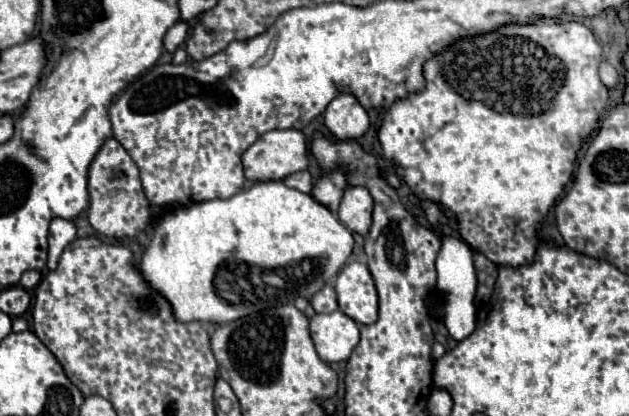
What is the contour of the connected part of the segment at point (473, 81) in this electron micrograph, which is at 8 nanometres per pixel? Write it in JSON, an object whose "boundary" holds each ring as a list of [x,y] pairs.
{"boundary":[[[541,22],[541,24],[509,24],[505,28],[499,28],[497,32],[475,36],[469,40],[461,40],[453,46],[449,46],[443,54],[433,56],[425,62],[423,74],[427,80],[427,86],[423,92],[411,94],[405,100],[397,100],[385,114],[383,124],[378,130],[378,140],[381,142],[382,155],[389,160],[397,174],[407,182],[411,192],[421,200],[431,200],[439,204],[445,210],[451,210],[457,218],[461,238],[477,252],[485,254],[493,264],[497,266],[527,266],[533,264],[533,256],[537,248],[543,244],[537,238],[539,224],[545,218],[545,214],[551,210],[551,206],[557,202],[561,192],[565,190],[567,182],[573,176],[573,168],[577,162],[577,154],[583,146],[583,140],[587,140],[593,132],[593,128],[599,122],[599,114],[607,106],[607,86],[599,80],[597,66],[601,62],[601,46],[595,40],[593,32],[583,26],[581,22]]]}

